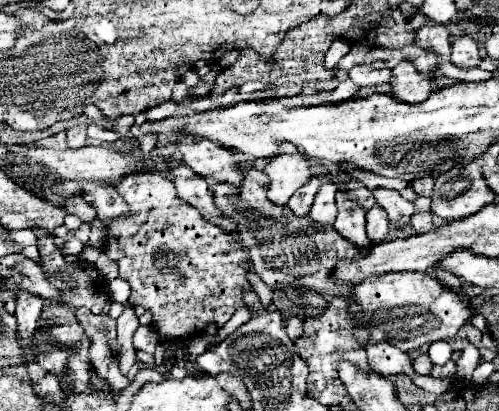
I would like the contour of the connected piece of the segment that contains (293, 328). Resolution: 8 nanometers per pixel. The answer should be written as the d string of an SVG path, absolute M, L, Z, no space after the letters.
M281 312L281 314L287 316L287 332L289 332L289 338L291 340L299 338L299 334L301 334L301 320L297 316L289 314L289 312Z

